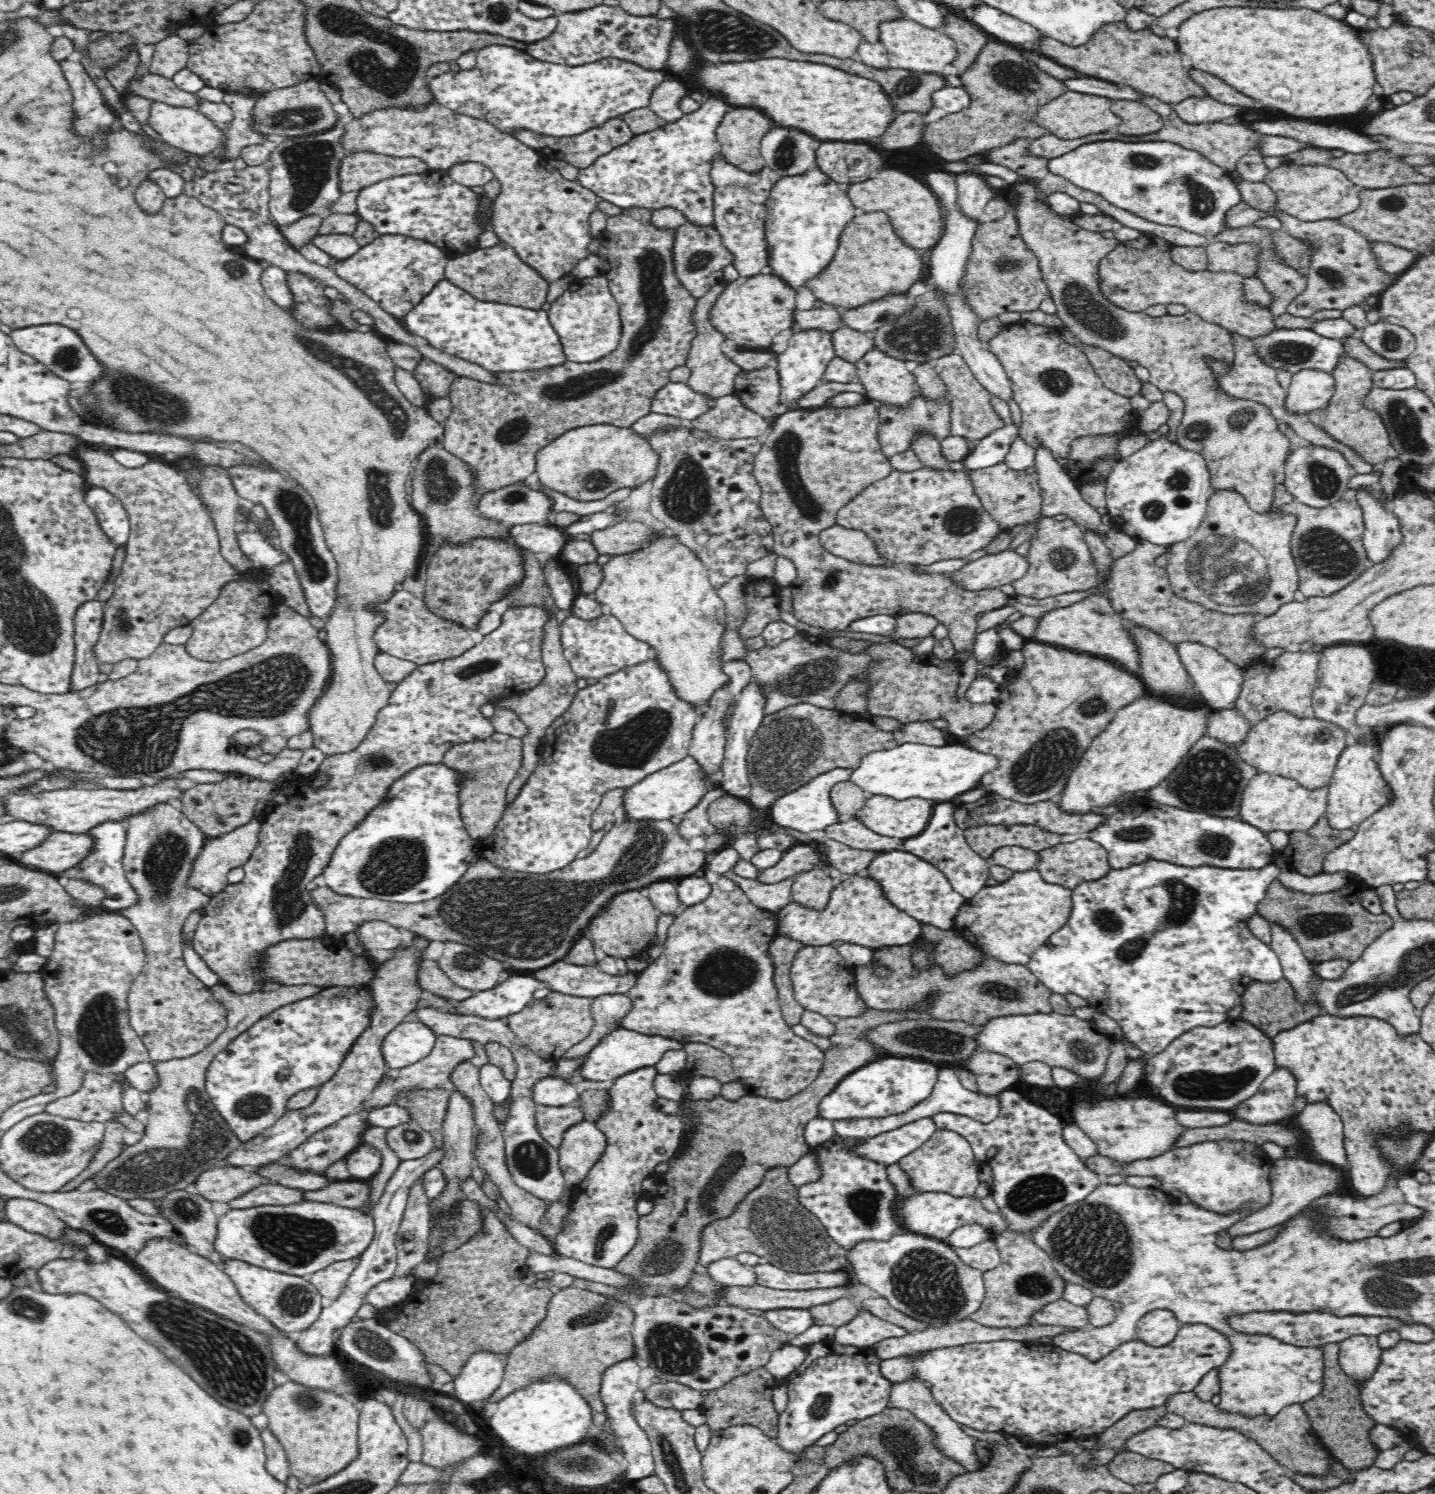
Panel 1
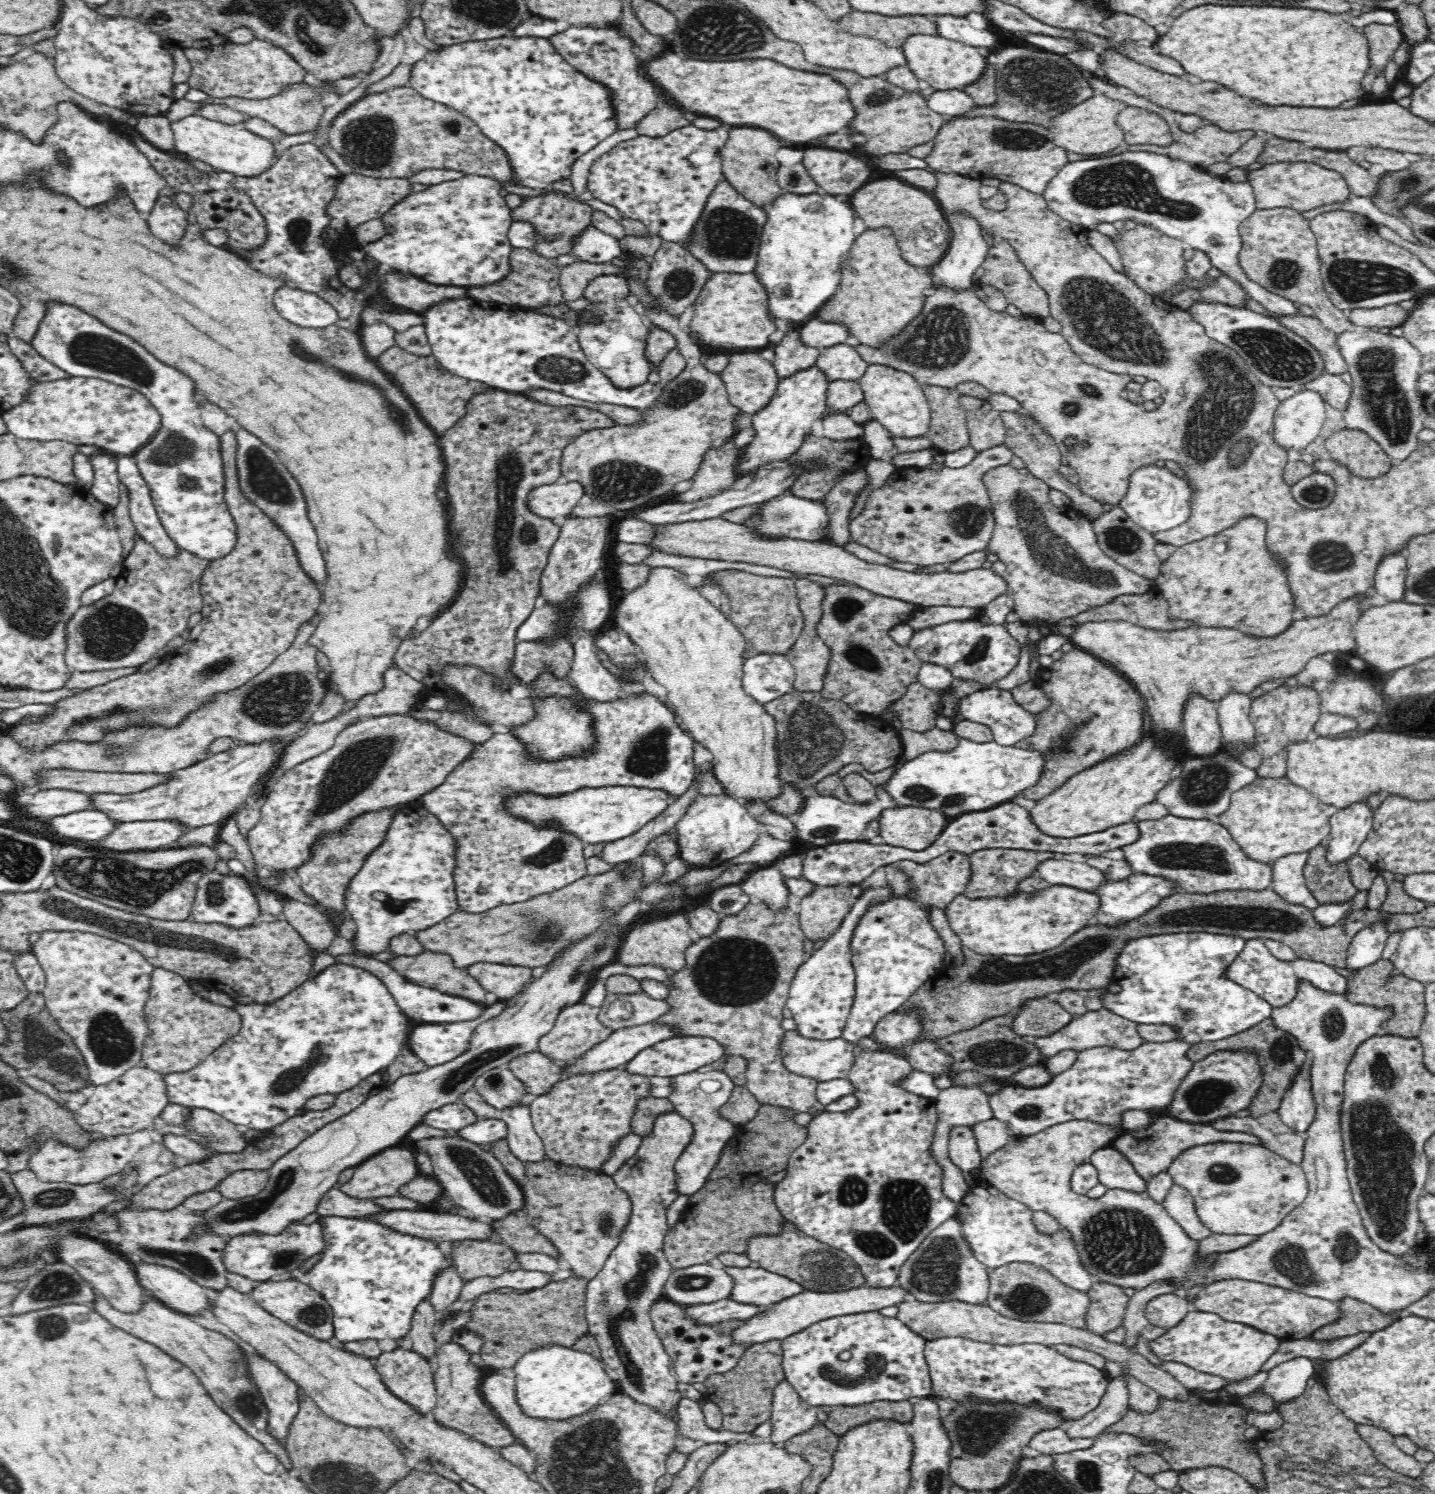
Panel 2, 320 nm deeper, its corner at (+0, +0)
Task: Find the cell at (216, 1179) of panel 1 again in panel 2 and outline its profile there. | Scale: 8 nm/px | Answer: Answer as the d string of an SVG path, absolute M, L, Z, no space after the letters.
M239 1170L219 1182L216 1189L228 1200L246 1198L246 1195L262 1192L268 1181L269 1171L267 1170Z

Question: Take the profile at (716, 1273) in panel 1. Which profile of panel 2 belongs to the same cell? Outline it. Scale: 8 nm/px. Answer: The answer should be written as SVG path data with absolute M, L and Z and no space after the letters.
M717 1263L674 1269L663 1288L664 1299L684 1308L729 1299L733 1279Z

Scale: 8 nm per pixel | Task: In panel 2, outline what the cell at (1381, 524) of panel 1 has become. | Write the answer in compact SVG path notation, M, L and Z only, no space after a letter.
M1405 554L1384 558L1376 570L1374 592L1385 596L1389 602L1404 601L1406 575L1407 559Z

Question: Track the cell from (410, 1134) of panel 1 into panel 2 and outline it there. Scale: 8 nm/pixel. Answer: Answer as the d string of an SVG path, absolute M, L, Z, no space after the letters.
M452 1137L444 1138L427 1138L416 1141L417 1152L427 1152L430 1155L433 1164L433 1176L441 1184L444 1194L448 1195L454 1204L463 1210L464 1215L479 1219L480 1217L488 1217L490 1220L502 1220L509 1216L510 1213L524 1210L525 1194L512 1176L506 1172L504 1165L490 1151L485 1151L475 1142L466 1139L458 1139Z

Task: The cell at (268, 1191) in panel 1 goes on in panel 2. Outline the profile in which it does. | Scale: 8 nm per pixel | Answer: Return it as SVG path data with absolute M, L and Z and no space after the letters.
M335 1186L329 1190L316 1207L317 1214L320 1216L344 1216L346 1218L362 1218L380 1213L387 1210L383 1206L376 1204L372 1199L352 1198Z

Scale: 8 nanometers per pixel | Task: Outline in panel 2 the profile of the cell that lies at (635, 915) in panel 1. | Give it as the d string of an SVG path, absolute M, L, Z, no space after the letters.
M680 912L644 921L638 919L623 936L618 961L626 966L660 966L669 974L681 971L686 964L686 949L694 943L688 935L689 928L687 917Z

